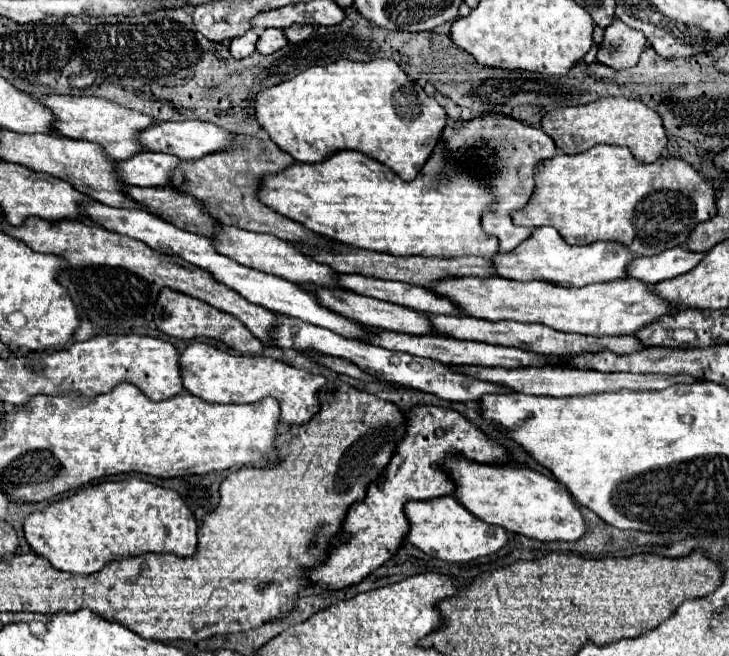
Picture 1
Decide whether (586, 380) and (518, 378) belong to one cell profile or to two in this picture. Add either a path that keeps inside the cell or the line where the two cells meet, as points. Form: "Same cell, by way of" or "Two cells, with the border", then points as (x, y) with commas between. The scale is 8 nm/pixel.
Same cell, by way of (552, 376)

